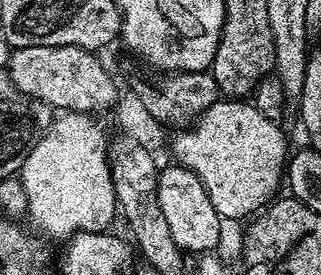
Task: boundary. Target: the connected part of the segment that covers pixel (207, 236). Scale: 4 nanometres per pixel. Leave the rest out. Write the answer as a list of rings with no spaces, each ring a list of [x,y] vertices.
[[[169,163],[157,174],[157,202],[159,211],[163,211],[163,219],[171,231],[171,239],[189,255],[205,255],[221,241],[221,225],[223,218],[211,207],[211,199],[200,179],[190,169],[182,165]]]

